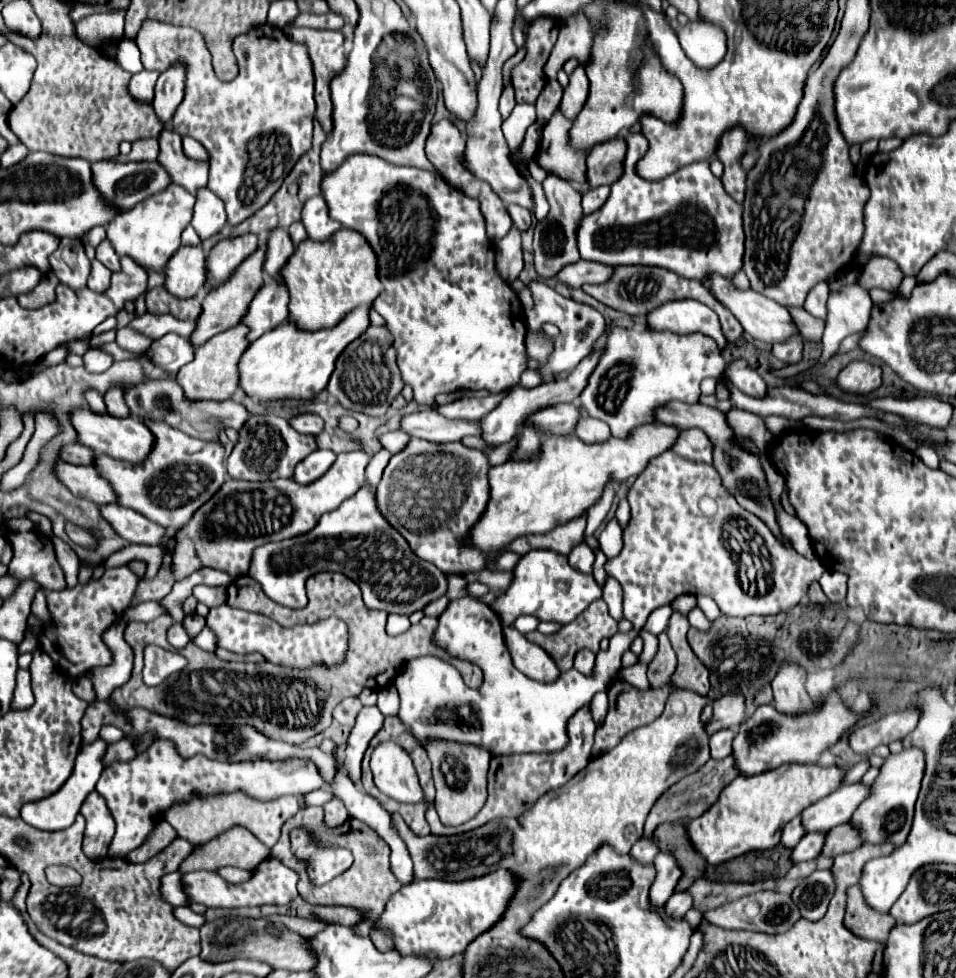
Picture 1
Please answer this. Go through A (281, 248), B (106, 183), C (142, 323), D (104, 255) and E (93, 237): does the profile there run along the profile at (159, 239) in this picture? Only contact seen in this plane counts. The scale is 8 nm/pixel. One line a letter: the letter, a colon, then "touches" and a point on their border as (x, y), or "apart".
A: apart
B: touches (144, 199)
C: apart
D: touches (113, 247)
E: touches (105, 231)

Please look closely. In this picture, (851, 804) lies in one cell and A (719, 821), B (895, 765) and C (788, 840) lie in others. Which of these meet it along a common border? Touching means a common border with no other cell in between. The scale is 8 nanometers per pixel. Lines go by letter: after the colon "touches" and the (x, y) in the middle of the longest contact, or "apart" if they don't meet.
A: touches (819, 799)
B: touches (859, 804)
C: touches (801, 824)

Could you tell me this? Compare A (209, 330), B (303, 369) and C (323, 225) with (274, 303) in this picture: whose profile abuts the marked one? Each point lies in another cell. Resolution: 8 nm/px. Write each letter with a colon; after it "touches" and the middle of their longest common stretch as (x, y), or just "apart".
A: touches (252, 299)
B: touches (268, 331)
C: apart

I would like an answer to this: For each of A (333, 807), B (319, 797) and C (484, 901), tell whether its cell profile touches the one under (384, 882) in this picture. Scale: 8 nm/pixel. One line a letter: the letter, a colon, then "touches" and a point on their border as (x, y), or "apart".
A: touches (327, 825)
B: touches (314, 805)
C: touches (385, 905)

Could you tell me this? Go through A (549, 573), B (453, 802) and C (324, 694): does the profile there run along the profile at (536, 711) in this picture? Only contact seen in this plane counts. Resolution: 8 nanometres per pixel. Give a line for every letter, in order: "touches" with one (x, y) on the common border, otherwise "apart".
A: touches (497, 615)
B: touches (461, 744)
C: touches (408, 661)

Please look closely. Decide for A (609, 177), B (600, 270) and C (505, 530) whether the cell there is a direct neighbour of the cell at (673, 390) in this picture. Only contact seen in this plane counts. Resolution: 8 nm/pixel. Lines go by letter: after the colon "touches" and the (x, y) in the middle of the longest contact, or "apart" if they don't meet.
A: apart
B: apart
C: touches (633, 430)

